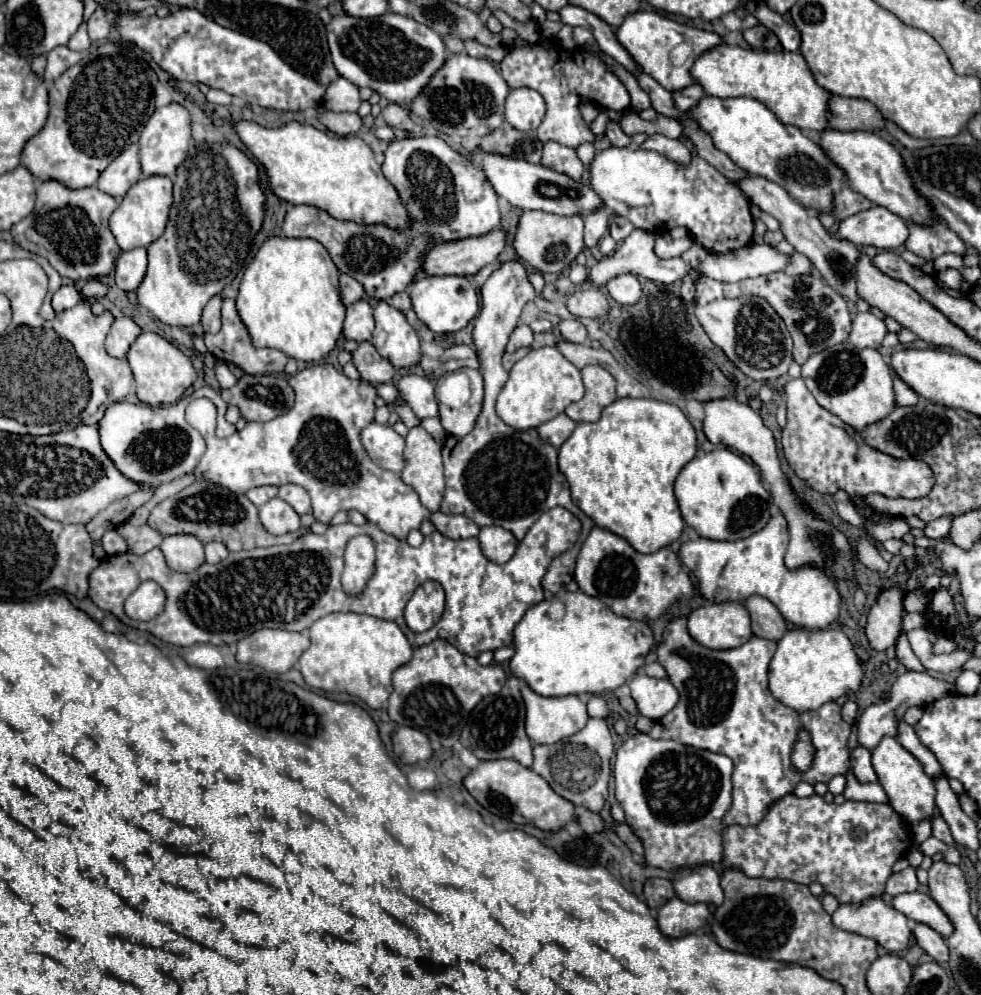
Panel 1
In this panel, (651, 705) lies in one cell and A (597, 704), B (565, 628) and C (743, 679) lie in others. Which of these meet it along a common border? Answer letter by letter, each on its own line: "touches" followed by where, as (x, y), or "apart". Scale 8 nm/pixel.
A: apart
B: touches (632, 677)
C: touches (675, 704)

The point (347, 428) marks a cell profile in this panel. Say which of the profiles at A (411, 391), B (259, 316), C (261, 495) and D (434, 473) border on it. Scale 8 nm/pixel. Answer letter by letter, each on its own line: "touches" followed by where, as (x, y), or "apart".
A: apart
B: touches (313, 363)
C: touches (262, 485)
D: touches (416, 492)

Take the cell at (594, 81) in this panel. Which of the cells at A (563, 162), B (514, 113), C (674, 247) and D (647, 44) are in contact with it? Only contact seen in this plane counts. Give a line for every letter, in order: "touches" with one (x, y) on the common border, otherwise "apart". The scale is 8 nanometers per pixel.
A: touches (560, 143)
B: touches (543, 99)
C: apart
D: apart

